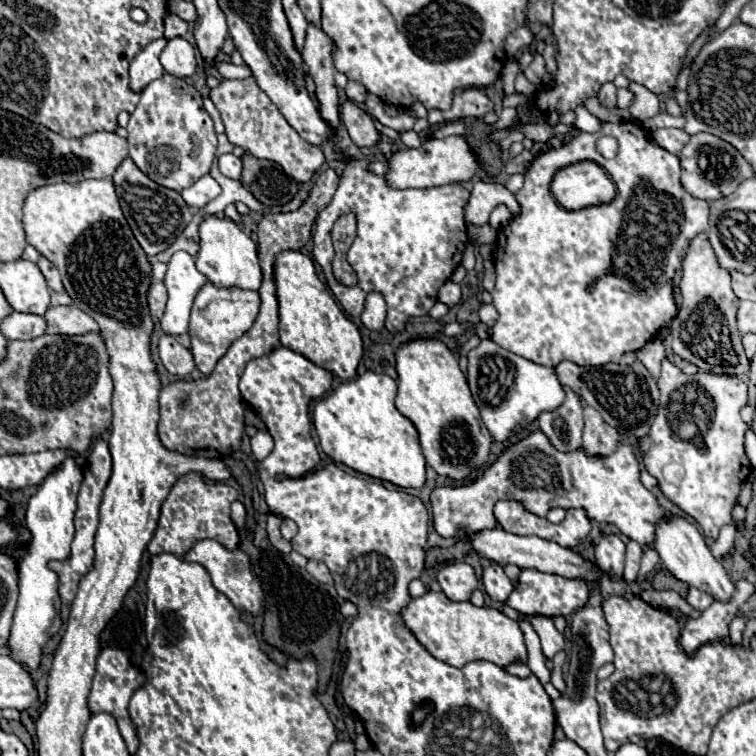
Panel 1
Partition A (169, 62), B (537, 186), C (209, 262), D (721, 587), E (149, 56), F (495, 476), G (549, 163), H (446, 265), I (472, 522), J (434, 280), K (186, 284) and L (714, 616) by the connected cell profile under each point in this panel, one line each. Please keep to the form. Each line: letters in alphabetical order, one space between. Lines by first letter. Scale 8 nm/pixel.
A
B G
C
D
E
F I
H J
K
L

